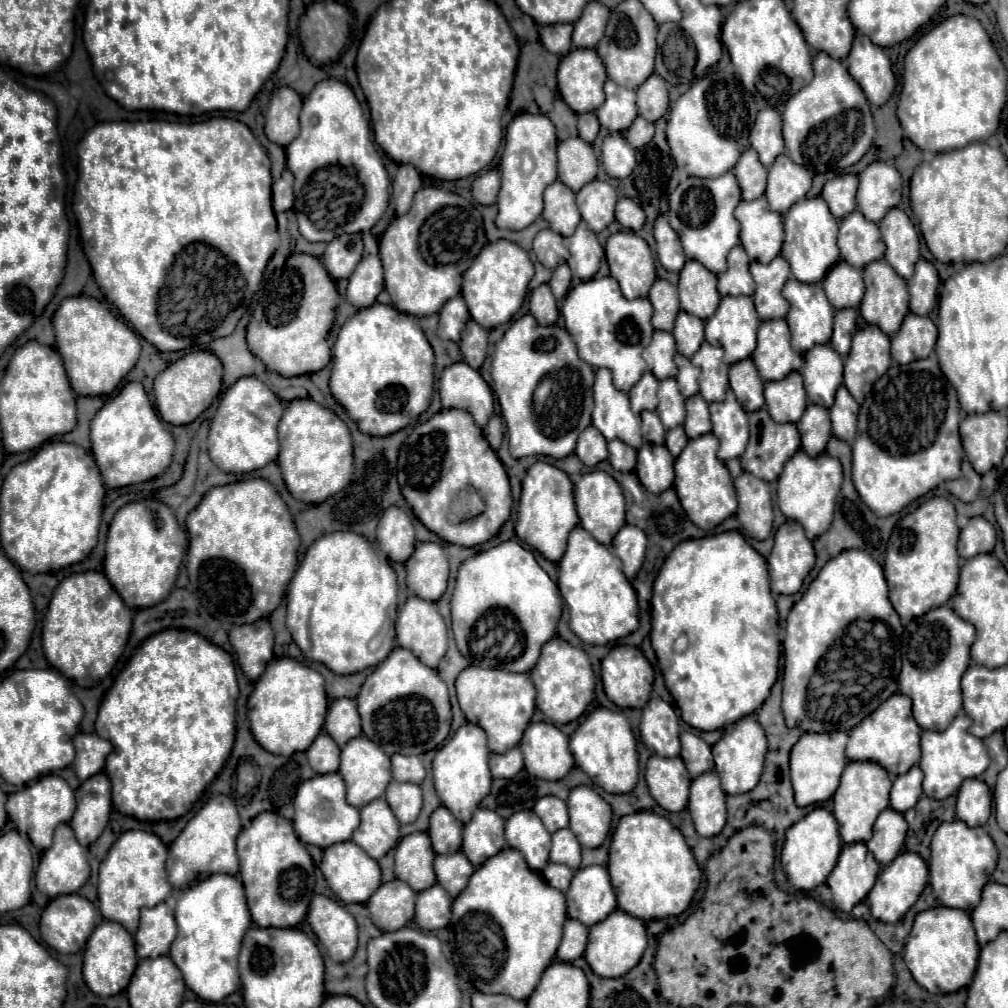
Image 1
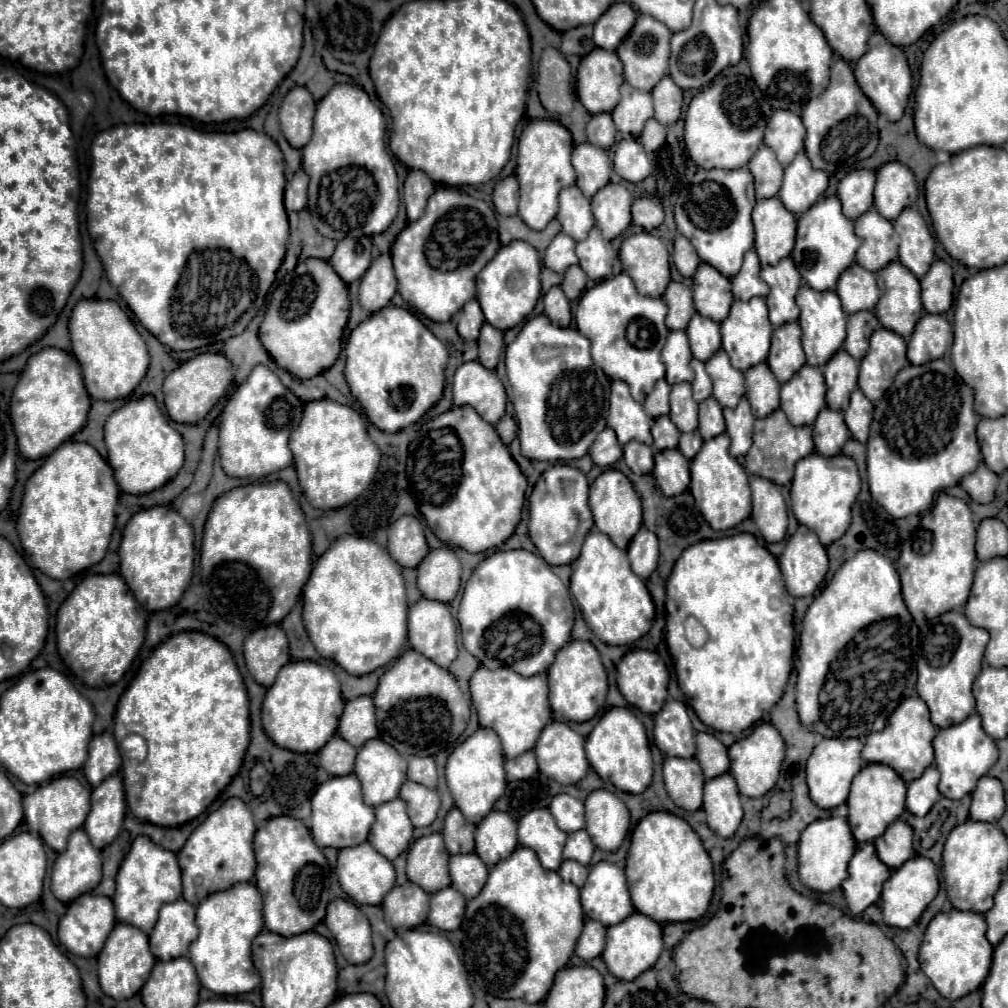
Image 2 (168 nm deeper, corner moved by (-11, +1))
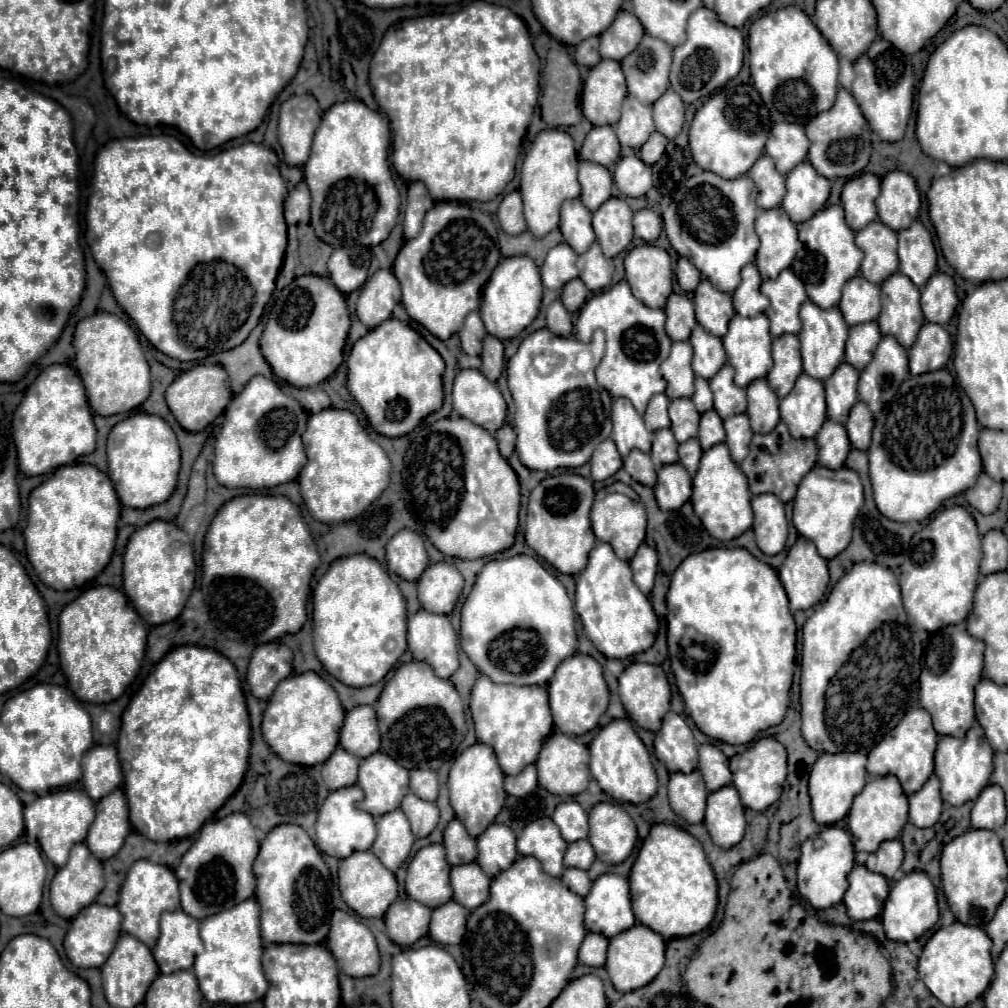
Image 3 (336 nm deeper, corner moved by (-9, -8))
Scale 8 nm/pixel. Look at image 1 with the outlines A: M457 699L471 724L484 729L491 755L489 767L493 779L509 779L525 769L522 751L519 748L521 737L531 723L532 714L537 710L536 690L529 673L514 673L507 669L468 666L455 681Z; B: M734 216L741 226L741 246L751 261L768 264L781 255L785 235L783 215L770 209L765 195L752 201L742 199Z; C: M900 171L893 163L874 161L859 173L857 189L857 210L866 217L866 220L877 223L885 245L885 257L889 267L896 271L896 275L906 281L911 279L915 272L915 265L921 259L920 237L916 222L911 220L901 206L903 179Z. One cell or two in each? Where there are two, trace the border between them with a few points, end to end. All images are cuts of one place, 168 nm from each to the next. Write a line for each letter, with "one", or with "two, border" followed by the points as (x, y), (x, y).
A: two, border (518, 747), (514, 746), (500, 753), (491, 753)
B: one
C: two, border (900, 206), (894, 206), (877, 223)

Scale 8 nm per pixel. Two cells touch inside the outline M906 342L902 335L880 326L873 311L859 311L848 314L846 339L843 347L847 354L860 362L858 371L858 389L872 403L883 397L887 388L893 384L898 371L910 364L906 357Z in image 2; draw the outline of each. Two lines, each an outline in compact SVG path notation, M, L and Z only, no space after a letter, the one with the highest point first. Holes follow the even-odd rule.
M859 311L848 314L846 339L843 347L847 354L855 360L861 360L867 354L871 334L880 326L880 321L873 311Z
M879 326L871 334L869 348L860 362L858 371L858 389L867 396L872 403L883 397L887 388L893 384L898 371L910 364L906 357L906 342L902 335L898 335L895 331Z

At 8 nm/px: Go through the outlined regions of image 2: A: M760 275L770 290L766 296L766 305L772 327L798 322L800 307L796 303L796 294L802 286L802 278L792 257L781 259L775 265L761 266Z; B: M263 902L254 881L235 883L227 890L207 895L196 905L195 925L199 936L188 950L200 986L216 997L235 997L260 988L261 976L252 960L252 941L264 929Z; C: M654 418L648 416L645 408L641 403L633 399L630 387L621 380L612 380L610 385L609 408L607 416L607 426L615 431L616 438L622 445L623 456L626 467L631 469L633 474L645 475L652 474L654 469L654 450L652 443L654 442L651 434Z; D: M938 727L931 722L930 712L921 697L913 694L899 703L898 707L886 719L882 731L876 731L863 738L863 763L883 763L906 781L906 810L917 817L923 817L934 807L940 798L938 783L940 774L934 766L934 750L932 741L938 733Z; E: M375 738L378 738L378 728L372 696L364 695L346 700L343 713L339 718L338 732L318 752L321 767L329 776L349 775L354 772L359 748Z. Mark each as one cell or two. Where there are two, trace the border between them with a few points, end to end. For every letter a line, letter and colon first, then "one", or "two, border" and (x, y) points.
A: one
B: one
C: two, border (622, 446), (633, 439), (651, 446)
D: two, border (933, 764), (931, 763), (916, 778), (907, 783)
E: two, border (337, 733), (348, 742), (357, 750)

